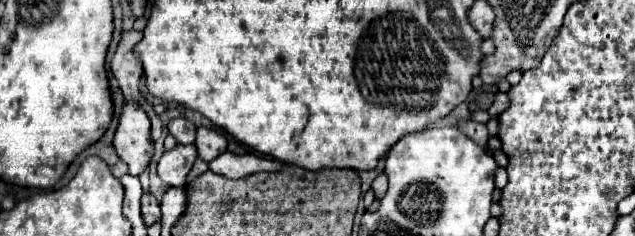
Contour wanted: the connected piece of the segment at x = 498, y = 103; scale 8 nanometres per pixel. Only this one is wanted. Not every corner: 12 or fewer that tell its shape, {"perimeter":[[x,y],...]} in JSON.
{"perimeter":[[496,92],[490,116],[498,116],[508,108],[508,98],[502,92]]}

